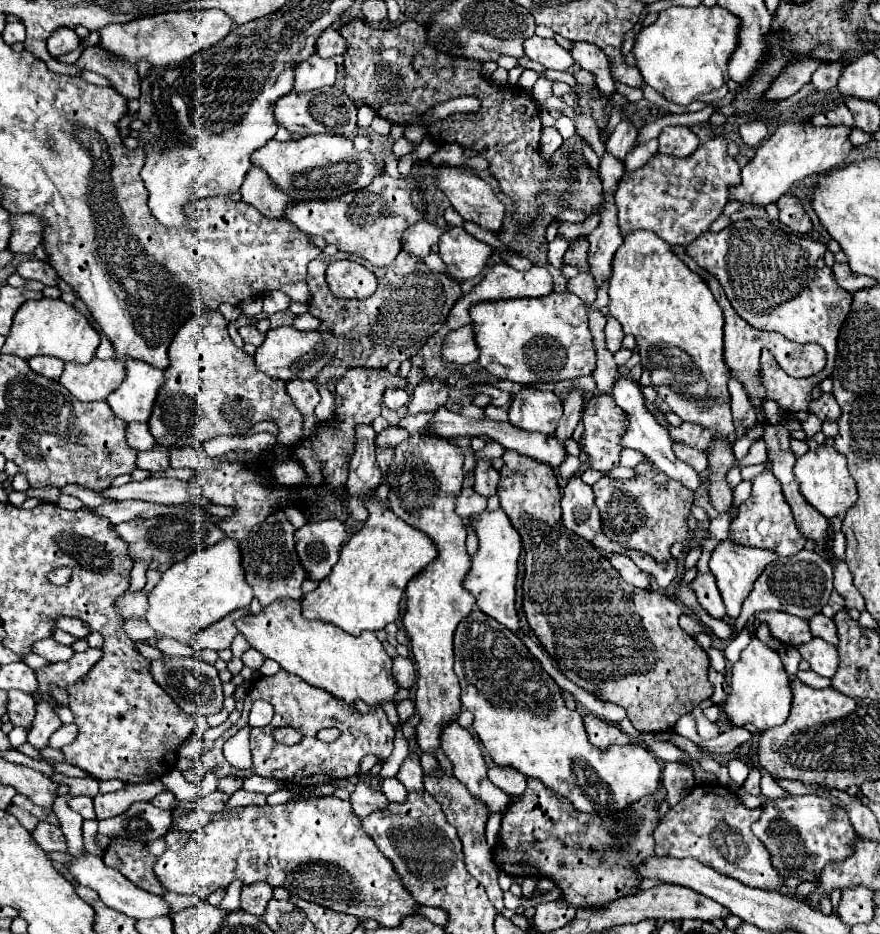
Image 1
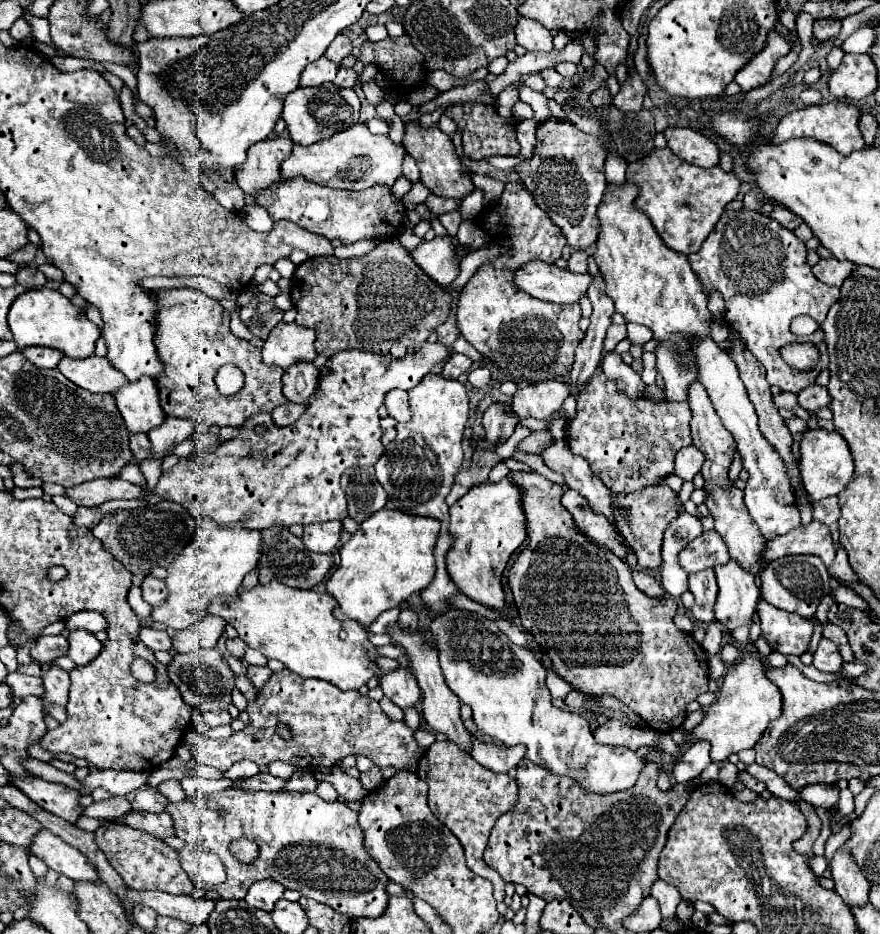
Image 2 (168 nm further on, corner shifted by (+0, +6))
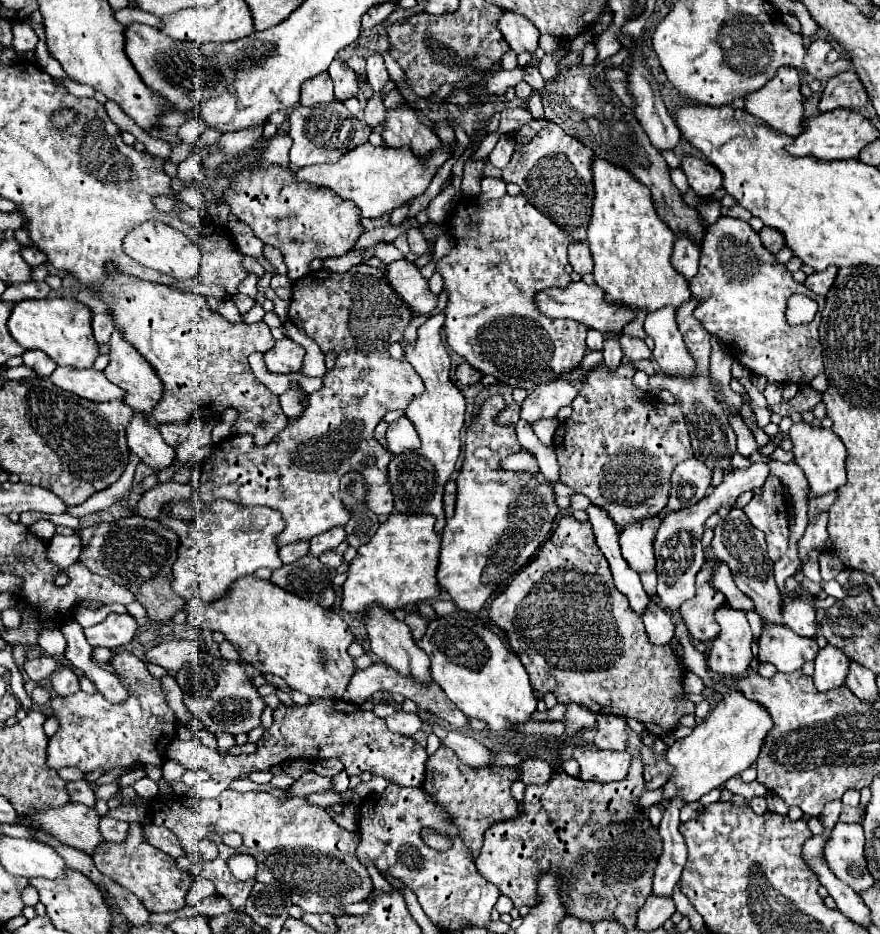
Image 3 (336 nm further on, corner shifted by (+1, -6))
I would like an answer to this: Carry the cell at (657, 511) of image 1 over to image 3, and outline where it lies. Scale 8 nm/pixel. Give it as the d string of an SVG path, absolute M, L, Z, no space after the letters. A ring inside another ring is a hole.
M660 516L628 524L620 536L620 548L624 560L634 568L642 580L648 596L656 594L656 558L654 558L654 536L662 524Z

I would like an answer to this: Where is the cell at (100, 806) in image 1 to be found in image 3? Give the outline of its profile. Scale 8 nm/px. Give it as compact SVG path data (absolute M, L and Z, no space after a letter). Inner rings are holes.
M102 816L100 818L100 832L102 832L104 840L118 844L120 840L126 840L128 824L122 822L122 820L116 820L112 816Z

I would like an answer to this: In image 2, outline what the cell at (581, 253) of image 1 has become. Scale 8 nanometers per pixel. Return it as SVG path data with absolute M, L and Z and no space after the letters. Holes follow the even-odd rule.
M547 118L537 124L537 144L533 156L515 166L525 188L535 198L537 206L563 230L567 244L573 250L589 250L599 234L597 206L605 194L607 182L603 176L605 148L597 136L577 130L561 118Z

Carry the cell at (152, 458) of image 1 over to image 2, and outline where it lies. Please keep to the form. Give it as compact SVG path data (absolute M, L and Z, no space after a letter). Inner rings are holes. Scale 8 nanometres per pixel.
M167 418L159 428L149 432L149 440L153 444L155 458L165 458L173 450L173 446L183 442L185 438L189 438L191 432L193 432L191 420Z

